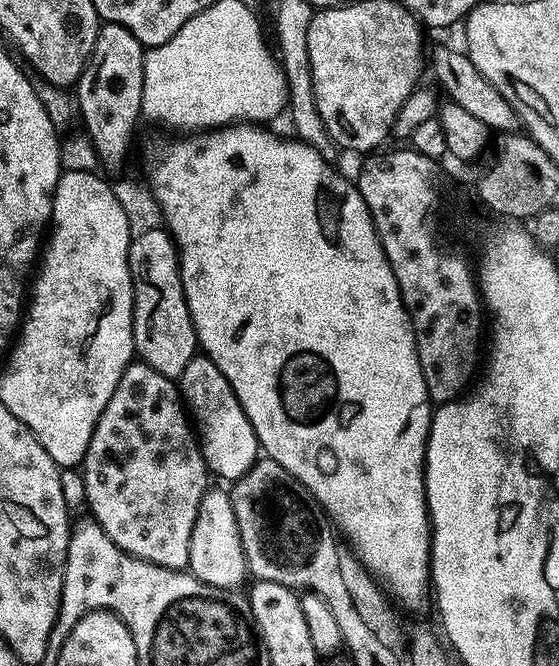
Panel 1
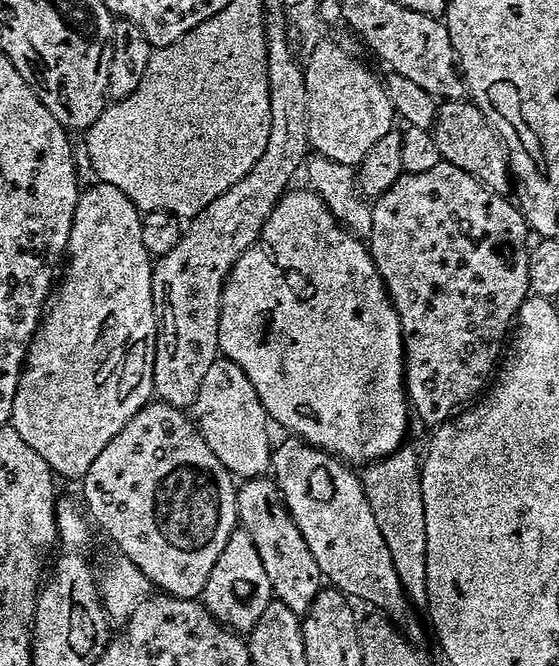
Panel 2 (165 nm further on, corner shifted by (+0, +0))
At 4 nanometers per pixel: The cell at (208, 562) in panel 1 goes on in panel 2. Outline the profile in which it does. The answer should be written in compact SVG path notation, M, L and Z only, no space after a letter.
M243 530L232 532L226 546L222 546L222 552L218 554L218 560L214 562L214 570L210 570L210 578L202 593L204 607L225 628L237 634L247 634L258 622L258 618L262 618L262 610L266 610L272 599L270 578L266 578L262 558L258 558L258 550L250 534Z

